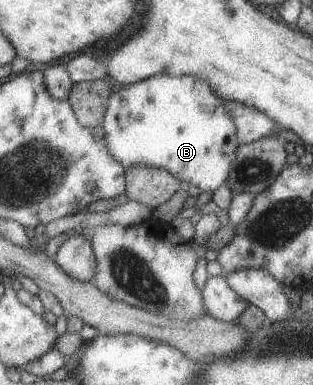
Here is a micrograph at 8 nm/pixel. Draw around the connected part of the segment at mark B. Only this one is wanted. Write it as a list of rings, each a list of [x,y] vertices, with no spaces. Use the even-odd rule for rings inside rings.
[[[164,73],[133,85],[125,85],[114,94],[104,126],[108,131],[113,153],[127,169],[136,165],[168,169],[179,179],[194,184],[203,192],[214,192],[228,181],[233,162],[236,160],[237,149],[241,145],[237,141],[237,127],[225,109],[225,102],[213,93],[203,79]]]

